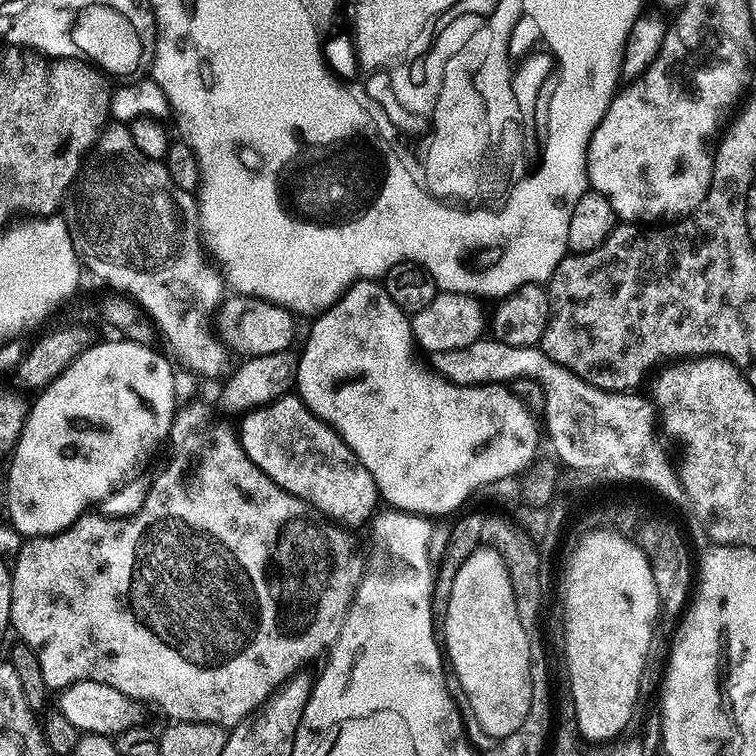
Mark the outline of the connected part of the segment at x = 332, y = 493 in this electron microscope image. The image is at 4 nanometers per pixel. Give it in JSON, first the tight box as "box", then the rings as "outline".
{"box":[238,394,378,530],"outline":[[[289,394],[278,400],[271,400],[261,408],[243,413],[241,420],[244,421],[238,424],[238,435],[242,450],[246,450],[250,462],[254,462],[254,466],[261,468],[271,480],[278,482],[282,490],[308,501],[321,516],[348,530],[356,530],[359,524],[368,524],[373,519],[377,511],[378,493],[374,478],[370,478],[370,470],[362,466],[362,462],[353,454],[350,446],[346,446],[344,439],[327,422],[319,420],[306,407],[299,395]]]}

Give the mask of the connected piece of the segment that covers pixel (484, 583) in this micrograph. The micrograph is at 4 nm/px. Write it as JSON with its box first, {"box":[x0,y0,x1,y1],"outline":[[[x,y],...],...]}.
{"box":[442,546,530,742],"outline":[[[481,546],[462,562],[450,590],[446,618],[442,622],[442,644],[446,649],[446,658],[454,664],[453,672],[458,676],[466,696],[470,698],[478,723],[486,734],[497,742],[522,727],[526,716],[530,714],[530,637],[520,621],[520,607],[516,605],[512,576],[495,548]]]}

